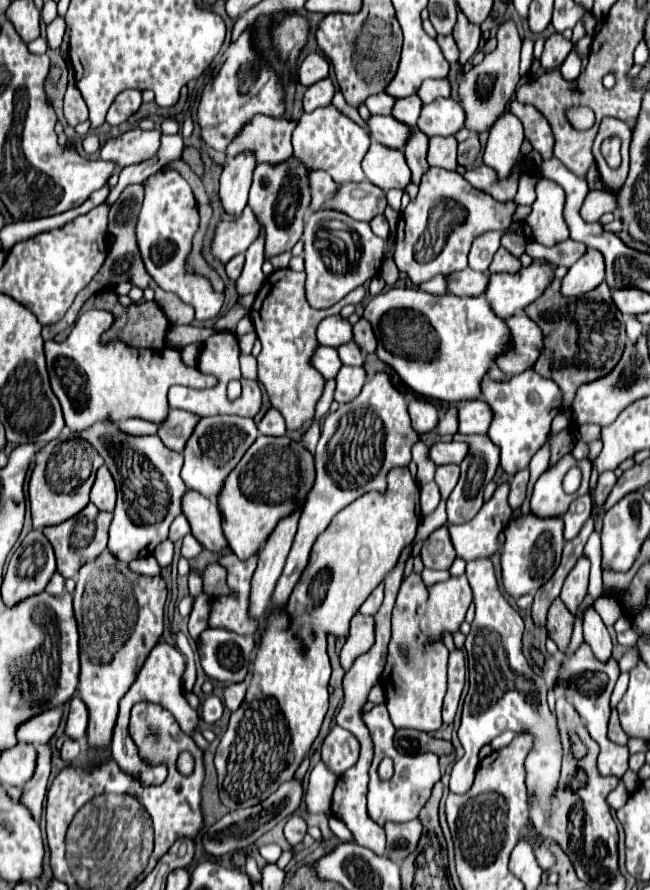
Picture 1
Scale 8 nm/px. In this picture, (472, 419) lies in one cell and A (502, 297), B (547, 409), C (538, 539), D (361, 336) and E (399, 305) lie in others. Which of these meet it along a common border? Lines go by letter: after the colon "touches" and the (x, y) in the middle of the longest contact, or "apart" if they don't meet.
A: apart
B: touches (491, 412)
C: apart
D: apart
E: touches (469, 400)

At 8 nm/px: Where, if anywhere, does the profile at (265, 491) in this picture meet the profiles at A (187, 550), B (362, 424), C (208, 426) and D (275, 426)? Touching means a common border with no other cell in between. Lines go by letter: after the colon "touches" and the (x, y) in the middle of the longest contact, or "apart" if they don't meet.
A: apart
B: touches (313, 482)
C: touches (234, 467)
D: touches (272, 436)

